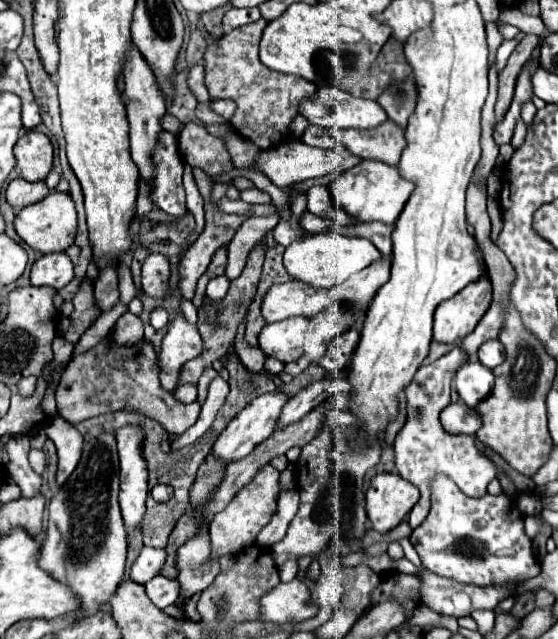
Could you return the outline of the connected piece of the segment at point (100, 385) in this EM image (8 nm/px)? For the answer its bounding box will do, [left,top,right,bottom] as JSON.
[55,336,201,434]

